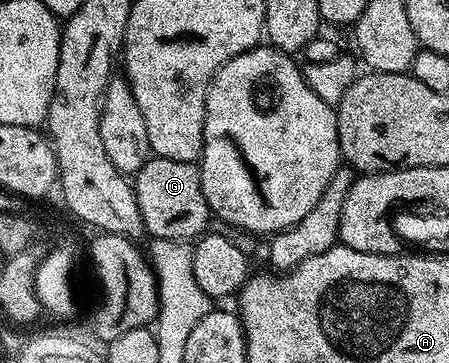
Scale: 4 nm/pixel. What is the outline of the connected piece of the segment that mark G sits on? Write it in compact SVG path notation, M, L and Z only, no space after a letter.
M164 156L149 158L145 166L135 173L133 187L137 210L141 212L143 230L148 237L195 242L208 231L207 223L213 220L211 208L201 190L199 169L192 161Z

